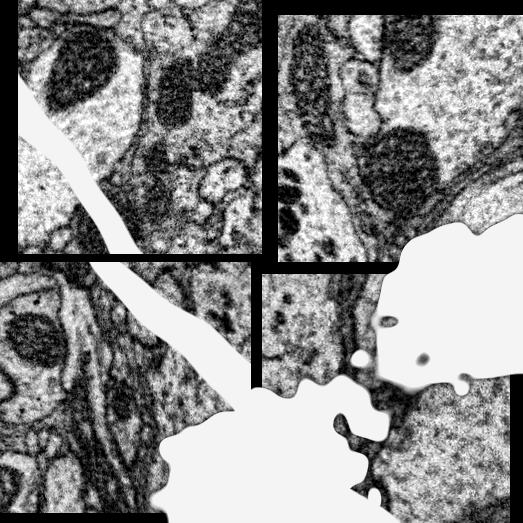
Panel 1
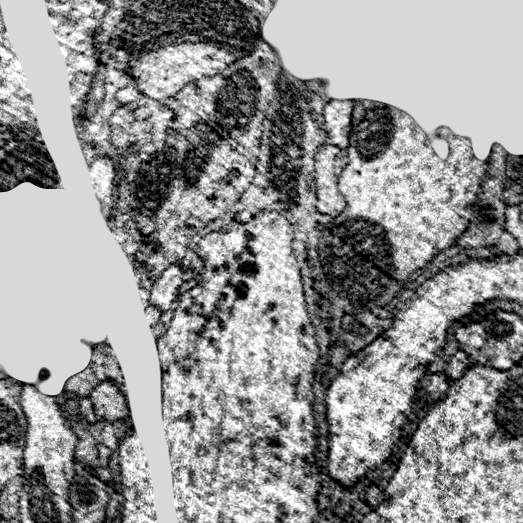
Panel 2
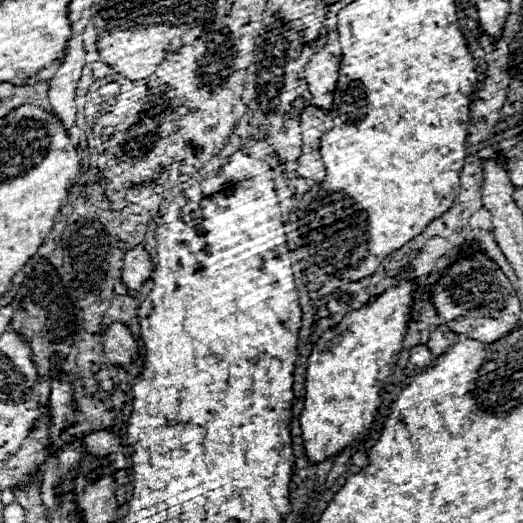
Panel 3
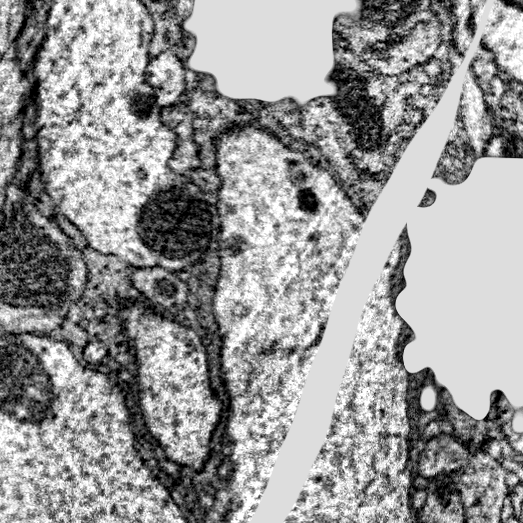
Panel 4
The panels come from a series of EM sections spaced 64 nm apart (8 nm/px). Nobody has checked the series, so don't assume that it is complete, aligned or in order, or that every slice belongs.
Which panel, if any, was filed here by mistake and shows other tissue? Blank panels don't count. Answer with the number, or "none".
none

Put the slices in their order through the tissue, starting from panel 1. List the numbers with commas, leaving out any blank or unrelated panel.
1, 2, 3, 4

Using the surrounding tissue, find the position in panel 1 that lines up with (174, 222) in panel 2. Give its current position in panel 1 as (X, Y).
(205, 124)

